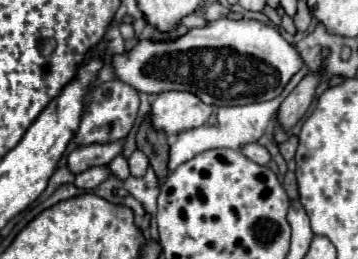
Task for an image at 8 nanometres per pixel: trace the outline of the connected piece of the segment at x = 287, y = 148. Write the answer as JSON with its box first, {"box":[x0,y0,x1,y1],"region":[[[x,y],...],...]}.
{"box":[279,136,297,162],"region":[[[291,136],[287,142],[279,144],[279,152],[281,152],[281,156],[285,158],[285,162],[293,160],[293,156],[295,156],[295,148],[297,148],[297,136]]]}

